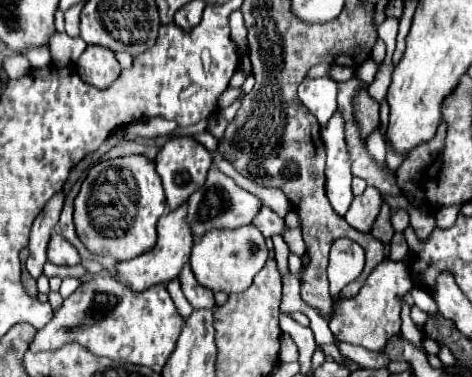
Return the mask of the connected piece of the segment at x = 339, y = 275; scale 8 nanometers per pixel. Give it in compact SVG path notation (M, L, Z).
M350 239L334 241L330 249L330 263L328 263L330 293L338 297L342 287L354 279L352 275L360 275L360 269L364 269L362 247Z

